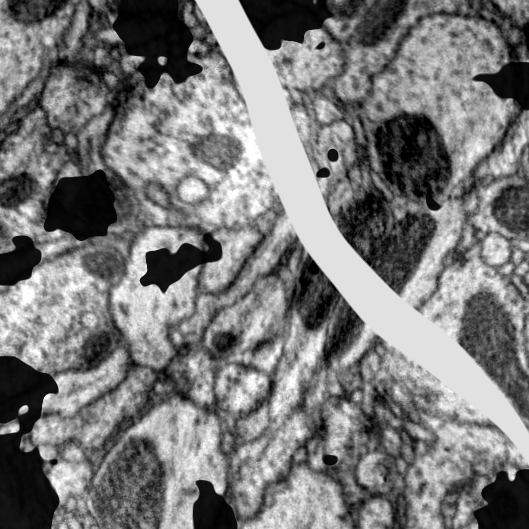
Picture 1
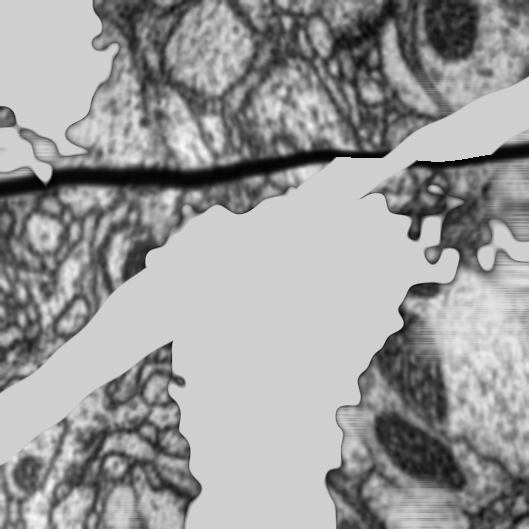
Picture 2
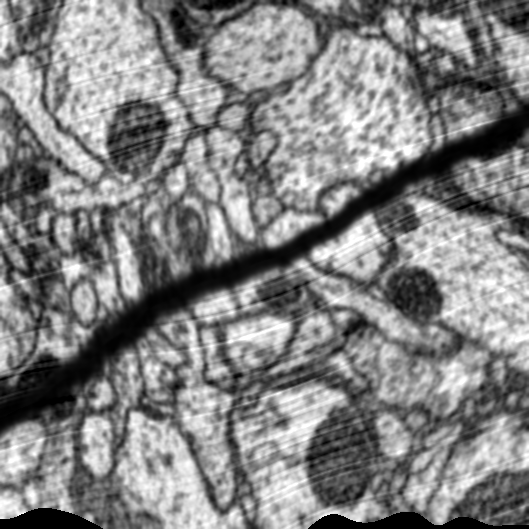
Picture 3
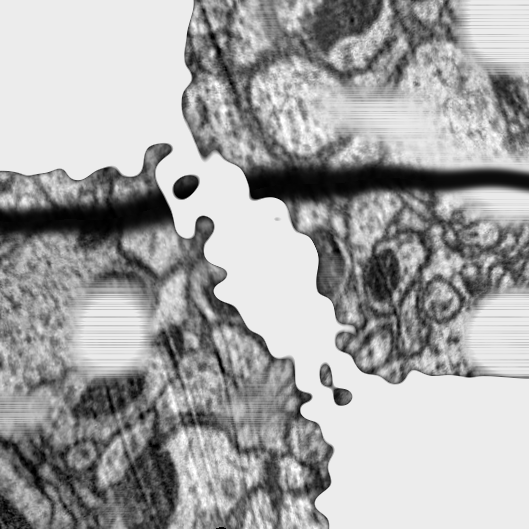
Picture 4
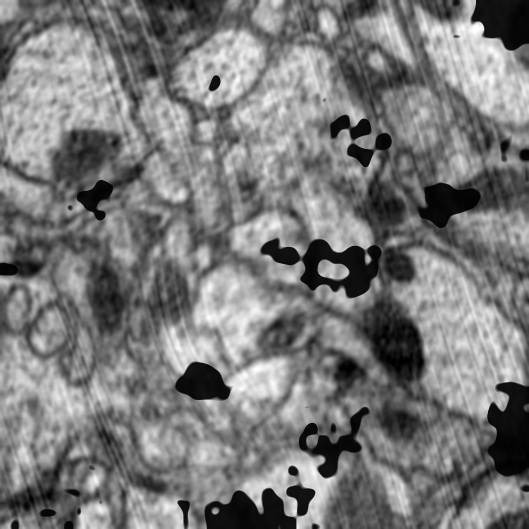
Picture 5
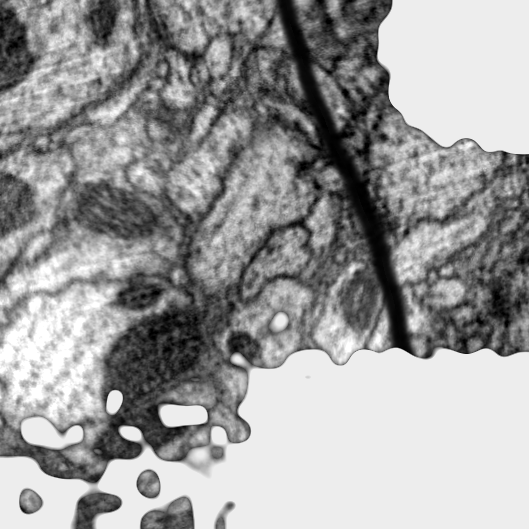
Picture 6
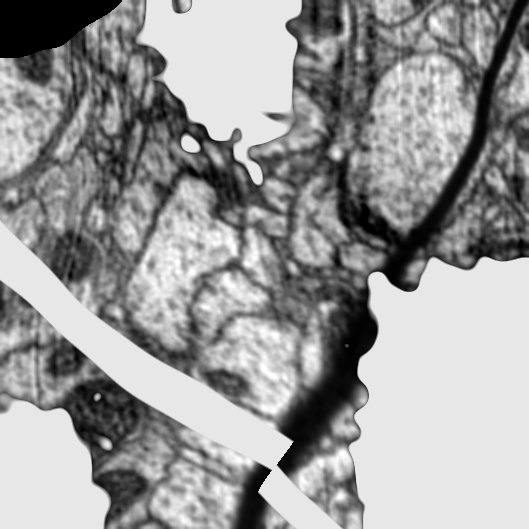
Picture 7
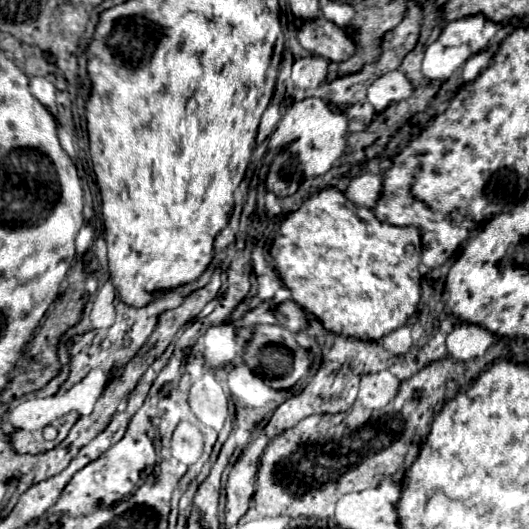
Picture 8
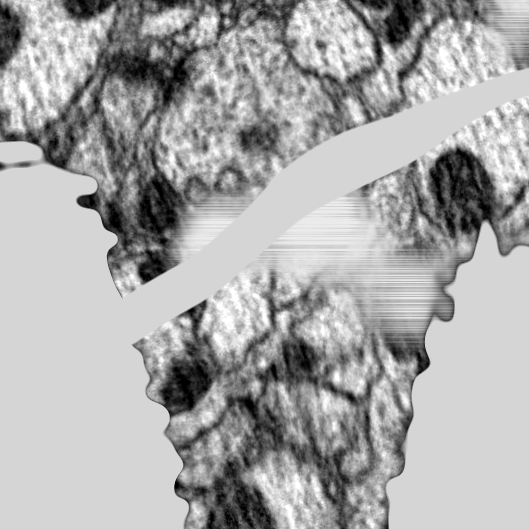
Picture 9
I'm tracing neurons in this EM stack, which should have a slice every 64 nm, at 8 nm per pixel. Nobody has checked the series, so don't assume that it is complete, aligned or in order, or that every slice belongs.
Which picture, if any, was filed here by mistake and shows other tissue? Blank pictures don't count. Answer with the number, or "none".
8

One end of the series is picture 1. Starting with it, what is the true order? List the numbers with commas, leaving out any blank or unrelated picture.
1, 9, 3, 5, 4, 2, 7, 6

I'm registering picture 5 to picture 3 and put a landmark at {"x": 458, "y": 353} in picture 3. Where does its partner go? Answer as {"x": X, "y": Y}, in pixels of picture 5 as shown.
{"x": 439, "y": 420}

